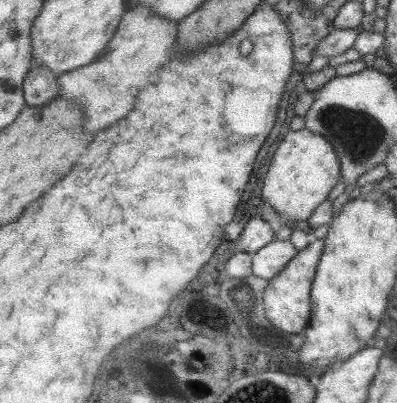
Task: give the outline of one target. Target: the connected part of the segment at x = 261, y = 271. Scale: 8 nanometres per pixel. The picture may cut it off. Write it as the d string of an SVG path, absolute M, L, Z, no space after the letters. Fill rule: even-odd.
M291 238L270 242L253 256L254 275L267 280L275 279L299 251Z

